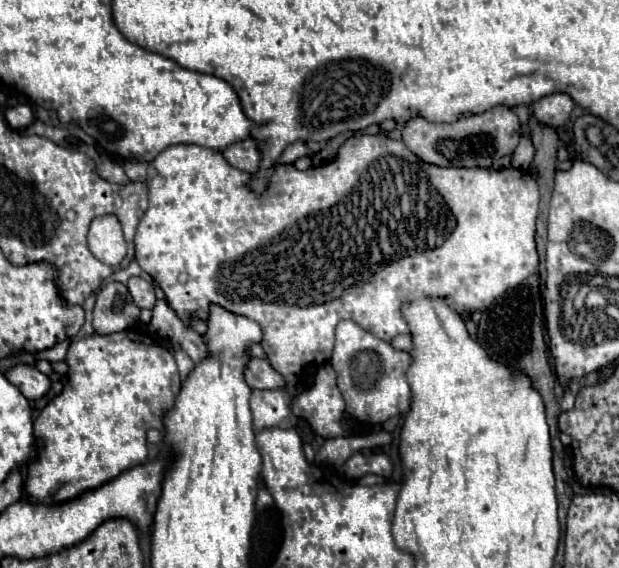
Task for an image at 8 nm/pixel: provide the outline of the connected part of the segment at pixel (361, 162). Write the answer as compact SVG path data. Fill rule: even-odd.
M364 134L358 138L348 138L336 158L328 164L308 168L304 172L296 170L292 164L288 166L278 166L272 176L268 178L268 186L262 194L256 194L250 188L252 174L240 172L238 168L230 166L226 158L220 152L212 152L208 148L196 146L196 144L178 144L178 146L168 146L164 152L160 152L150 164L148 164L148 200L150 206L146 214L142 216L138 230L136 230L136 260L140 260L140 268L146 270L152 278L156 278L166 294L166 302L170 308L176 312L176 316L188 324L190 318L200 318L208 320L210 304L220 304L224 310L238 314L238 316L248 316L250 320L258 322L262 326L262 346L266 352L266 360L270 366L282 374L286 380L284 388L274 388L274 390L252 390L250 396L250 408L252 408L252 430L260 432L264 428L294 428L298 418L290 412L290 402L292 396L296 394L296 384L298 384L298 374L308 362L328 362L334 346L334 328L340 320L356 320L364 330L372 332L380 340L392 340L398 334L408 334L410 328L402 316L402 308L422 300L422 298L436 298L440 296L446 300L454 312L464 314L464 312L476 312L476 310L486 310L490 304L494 304L508 288L516 288L522 284L528 276L538 272L538 252L536 252L536 242L534 242L534 232L536 232L536 214L538 214L538 184L530 174L524 174L522 170L516 168L440 168L434 164L424 164L416 154L408 152L406 144L402 140L392 140L386 134ZM188 274L188 282L180 284L178 276Z

